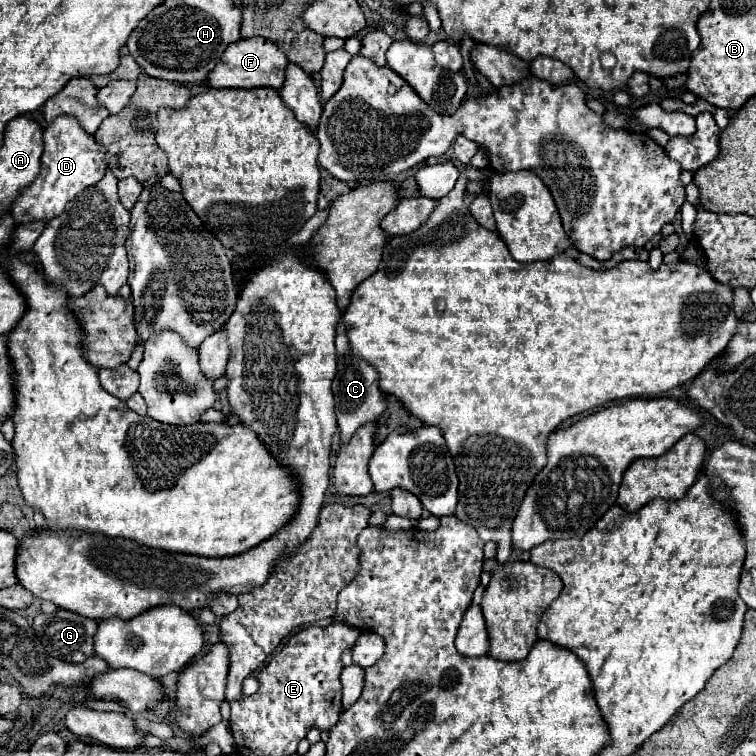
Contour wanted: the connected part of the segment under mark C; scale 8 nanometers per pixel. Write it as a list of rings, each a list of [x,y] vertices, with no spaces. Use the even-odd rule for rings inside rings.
[[[347,352],[343,358],[339,358],[337,376],[333,380],[333,396],[335,396],[335,414],[339,420],[341,446],[347,444],[361,426],[375,422],[381,416],[381,412],[385,410],[385,398],[379,390],[379,374],[365,360],[361,360],[359,356],[353,356],[351,352]]]

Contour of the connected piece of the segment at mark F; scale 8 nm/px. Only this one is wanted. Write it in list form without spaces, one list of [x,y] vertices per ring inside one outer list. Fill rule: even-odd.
[[[261,36],[237,40],[229,44],[229,48],[223,52],[223,58],[215,64],[215,68],[205,78],[205,84],[211,88],[259,88],[259,86],[271,86],[275,90],[281,88],[283,76],[285,76],[287,56],[269,40]]]

